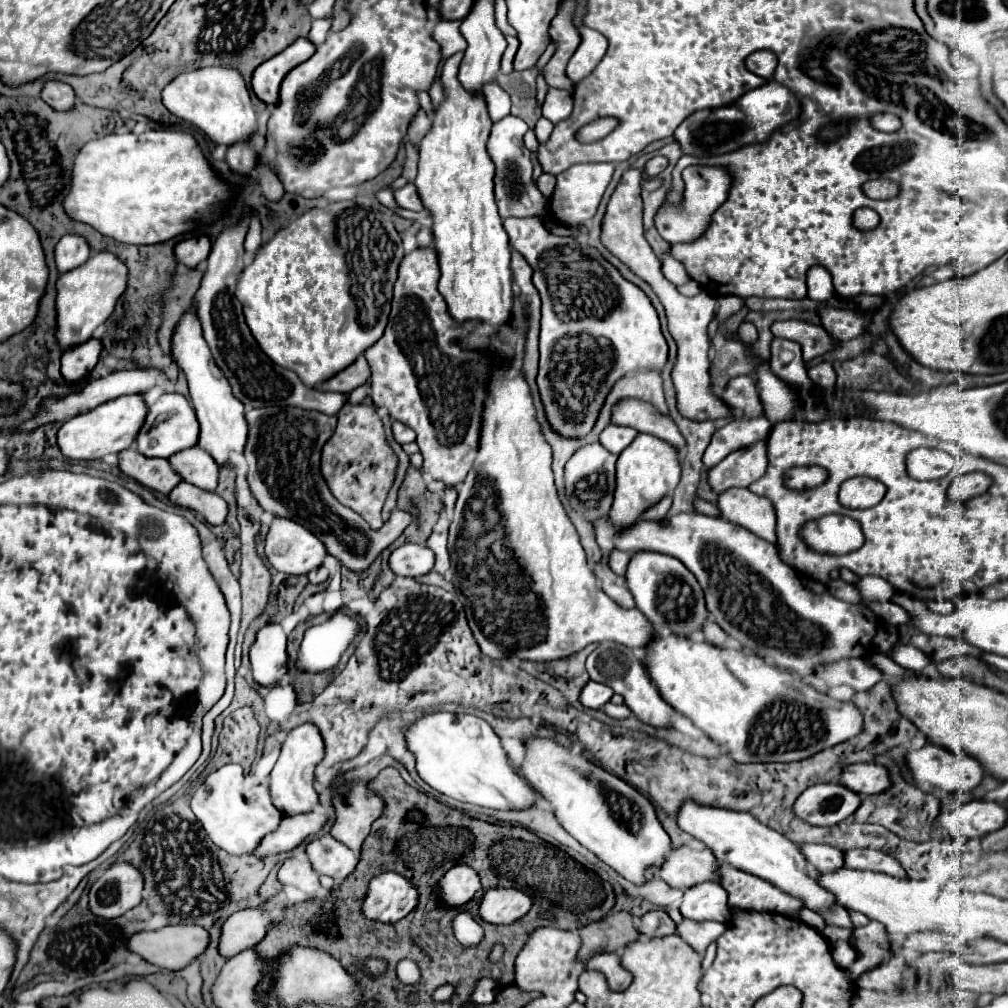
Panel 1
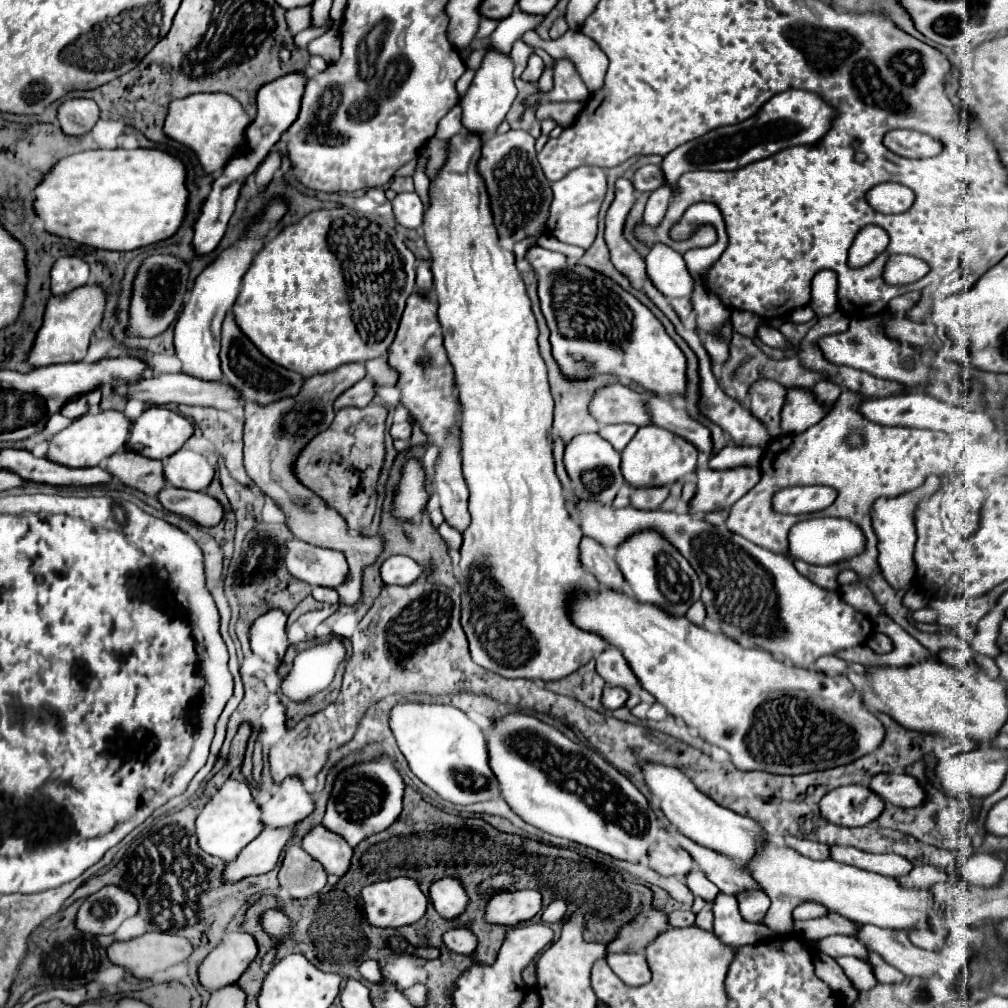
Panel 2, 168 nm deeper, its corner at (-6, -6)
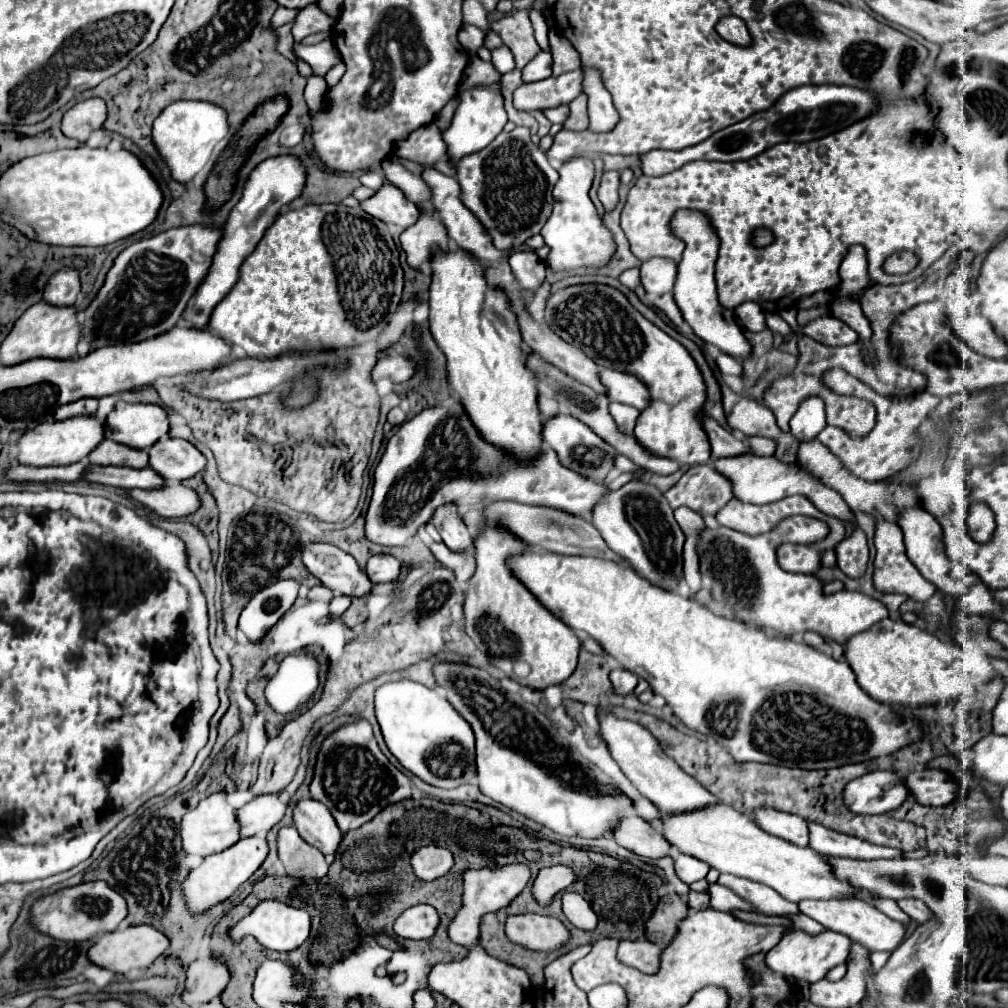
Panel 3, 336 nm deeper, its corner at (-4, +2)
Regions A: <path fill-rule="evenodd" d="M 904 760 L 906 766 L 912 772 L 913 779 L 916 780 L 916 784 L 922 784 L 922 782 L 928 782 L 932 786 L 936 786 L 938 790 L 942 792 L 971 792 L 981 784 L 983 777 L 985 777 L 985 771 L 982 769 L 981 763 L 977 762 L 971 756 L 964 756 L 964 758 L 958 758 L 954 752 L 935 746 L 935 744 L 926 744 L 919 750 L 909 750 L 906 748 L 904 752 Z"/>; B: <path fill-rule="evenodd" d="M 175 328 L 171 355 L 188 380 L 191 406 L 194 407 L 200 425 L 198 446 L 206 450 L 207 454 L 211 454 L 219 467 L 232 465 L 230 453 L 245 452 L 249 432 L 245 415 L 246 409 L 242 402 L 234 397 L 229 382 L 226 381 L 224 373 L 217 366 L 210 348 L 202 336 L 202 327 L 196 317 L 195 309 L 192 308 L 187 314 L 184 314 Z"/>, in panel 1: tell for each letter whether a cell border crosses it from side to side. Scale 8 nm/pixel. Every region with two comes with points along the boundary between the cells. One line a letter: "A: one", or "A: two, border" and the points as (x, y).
A: one
B: one

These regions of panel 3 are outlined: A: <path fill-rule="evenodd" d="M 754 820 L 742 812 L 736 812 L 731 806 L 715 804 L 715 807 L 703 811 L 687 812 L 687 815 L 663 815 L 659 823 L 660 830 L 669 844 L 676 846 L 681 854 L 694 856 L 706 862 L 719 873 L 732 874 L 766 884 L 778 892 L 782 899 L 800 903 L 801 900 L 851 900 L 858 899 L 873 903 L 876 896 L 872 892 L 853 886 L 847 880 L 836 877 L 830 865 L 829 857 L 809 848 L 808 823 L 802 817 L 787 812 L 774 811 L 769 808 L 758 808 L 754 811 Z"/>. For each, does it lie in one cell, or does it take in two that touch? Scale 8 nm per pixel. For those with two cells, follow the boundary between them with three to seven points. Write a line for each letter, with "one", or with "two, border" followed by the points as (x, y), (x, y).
A: two, border (755, 822), (773, 835), (798, 845), (808, 846)

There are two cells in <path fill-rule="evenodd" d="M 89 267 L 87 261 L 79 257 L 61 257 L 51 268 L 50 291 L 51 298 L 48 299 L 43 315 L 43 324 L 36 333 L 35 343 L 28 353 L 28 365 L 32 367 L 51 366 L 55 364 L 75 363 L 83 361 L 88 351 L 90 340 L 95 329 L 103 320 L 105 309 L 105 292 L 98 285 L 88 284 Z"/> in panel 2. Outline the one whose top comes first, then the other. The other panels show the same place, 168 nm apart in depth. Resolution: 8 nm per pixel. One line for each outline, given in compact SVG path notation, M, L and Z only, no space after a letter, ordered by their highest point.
M61 257L51 268L50 291L54 296L73 292L89 281L87 261L79 257Z
M87 284L68 294L48 299L43 315L43 324L36 333L35 343L28 353L28 365L32 367L83 361L95 329L103 320L105 292L98 285Z

